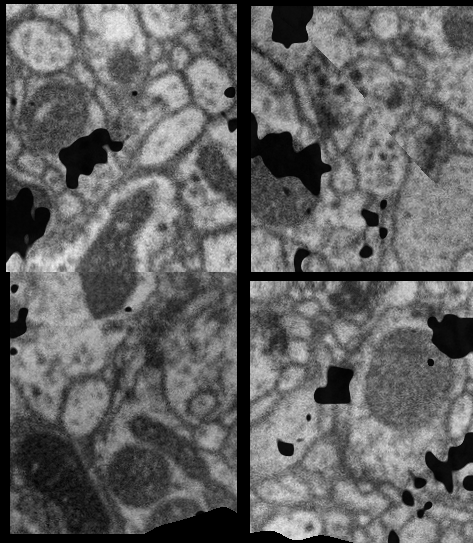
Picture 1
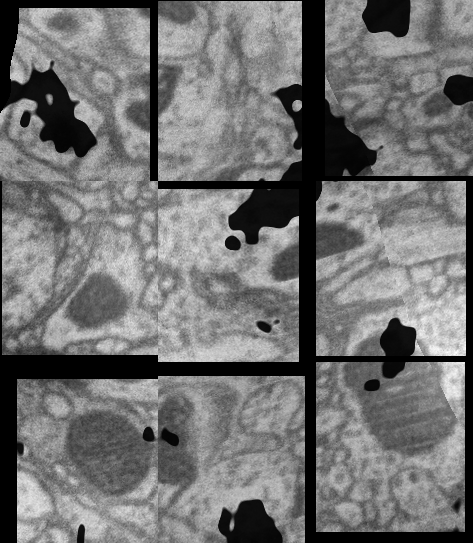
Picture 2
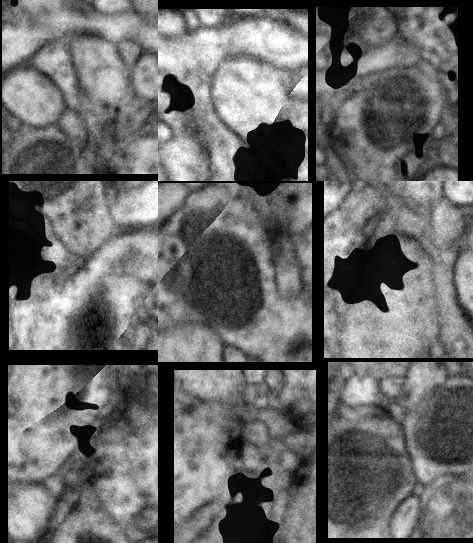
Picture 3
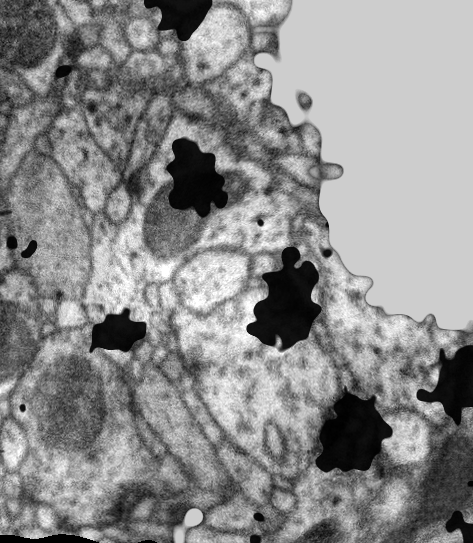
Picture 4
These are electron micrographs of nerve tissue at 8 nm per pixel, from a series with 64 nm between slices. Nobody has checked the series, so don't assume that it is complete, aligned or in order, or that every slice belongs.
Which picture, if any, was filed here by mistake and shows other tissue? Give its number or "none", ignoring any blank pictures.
2

